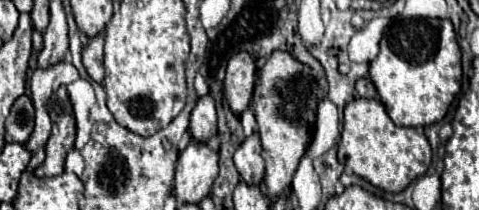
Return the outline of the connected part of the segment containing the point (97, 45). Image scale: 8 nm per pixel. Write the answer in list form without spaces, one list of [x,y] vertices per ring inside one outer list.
[[[103,33],[93,37],[89,45],[83,51],[83,65],[91,77],[91,81],[103,83],[105,79],[105,69],[103,69]]]

